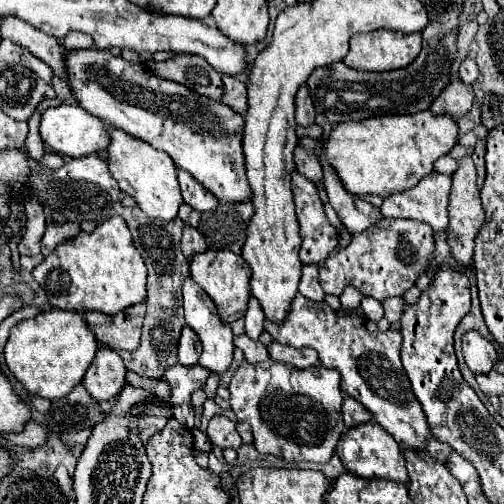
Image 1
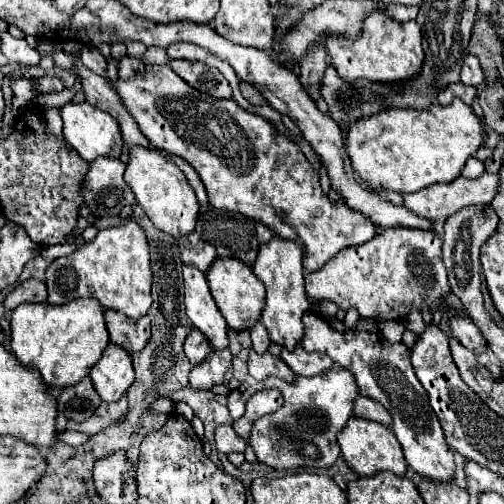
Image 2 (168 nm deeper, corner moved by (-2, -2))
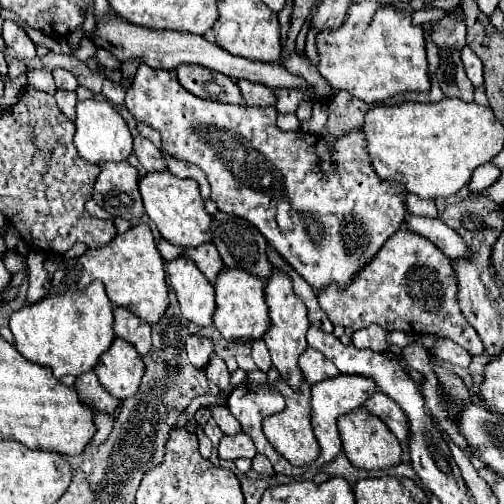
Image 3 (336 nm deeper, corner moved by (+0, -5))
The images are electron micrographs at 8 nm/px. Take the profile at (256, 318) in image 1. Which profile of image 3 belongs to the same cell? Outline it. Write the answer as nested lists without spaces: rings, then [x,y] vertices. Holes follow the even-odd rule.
[[[258,338],[258,340],[252,342],[252,358],[254,358],[256,366],[258,366],[262,372],[268,372],[268,370],[270,370],[272,360],[270,360],[268,348],[266,348],[266,344],[264,344],[262,338]]]

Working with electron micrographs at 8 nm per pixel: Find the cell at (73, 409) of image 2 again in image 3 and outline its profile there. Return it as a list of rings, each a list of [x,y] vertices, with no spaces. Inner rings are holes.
[[[86,372],[76,378],[76,392],[78,392],[80,402],[86,402],[86,406],[98,412],[112,414],[118,406],[118,398],[112,398],[108,396],[108,392],[104,392],[94,372]]]

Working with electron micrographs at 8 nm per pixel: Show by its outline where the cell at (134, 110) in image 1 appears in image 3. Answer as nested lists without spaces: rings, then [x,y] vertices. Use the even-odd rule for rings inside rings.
[[[140,64],[134,80],[132,80],[132,86],[126,90],[126,106],[128,110],[134,114],[134,118],[138,122],[144,122],[148,124],[150,128],[158,130],[160,136],[162,136],[162,148],[172,154],[174,158],[178,160],[186,160],[190,164],[196,164],[202,172],[206,172],[206,178],[210,182],[210,188],[212,188],[212,194],[210,194],[210,200],[216,202],[218,210],[222,212],[228,212],[228,214],[236,214],[236,216],[242,216],[244,220],[252,222],[262,234],[264,238],[268,240],[268,244],[272,248],[278,250],[278,254],[314,288],[314,290],[320,290],[324,286],[328,286],[330,282],[336,282],[340,286],[346,286],[370,260],[372,256],[382,248],[382,244],[402,226],[404,222],[404,216],[406,216],[406,208],[404,208],[404,198],[406,198],[406,192],[404,188],[398,184],[398,182],[392,182],[392,180],[380,180],[370,162],[368,162],[368,154],[364,152],[364,134],[362,130],[354,130],[346,136],[342,136],[338,142],[328,144],[320,138],[318,134],[308,134],[308,132],[282,132],[278,126],[276,126],[276,108],[274,106],[268,106],[268,108],[250,108],[250,106],[232,106],[232,104],[222,104],[222,102],[214,102],[214,100],[200,100],[196,98],[194,94],[186,92],[178,78],[176,78],[176,72],[174,70],[156,70],[156,68],[150,68],[148,64]]]

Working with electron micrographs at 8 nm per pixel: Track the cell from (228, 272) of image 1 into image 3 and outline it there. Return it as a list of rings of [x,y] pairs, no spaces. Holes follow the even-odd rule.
[[[228,270],[220,272],[214,284],[216,294],[216,312],[214,326],[226,340],[256,340],[262,338],[270,326],[268,306],[264,300],[264,282],[244,270]]]

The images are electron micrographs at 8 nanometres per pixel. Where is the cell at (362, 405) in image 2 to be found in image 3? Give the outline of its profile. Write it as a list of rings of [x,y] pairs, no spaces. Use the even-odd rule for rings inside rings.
[[[374,392],[362,406],[368,412],[372,412],[374,416],[378,416],[394,432],[394,436],[400,442],[406,442],[406,438],[408,438],[408,422],[406,422],[404,412],[396,406],[394,400],[390,400],[382,392]]]

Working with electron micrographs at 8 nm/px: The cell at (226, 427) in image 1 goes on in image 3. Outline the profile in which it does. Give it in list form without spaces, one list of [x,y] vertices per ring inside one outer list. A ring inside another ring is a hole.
[[[238,432],[236,436],[224,436],[218,446],[218,454],[222,460],[236,460],[236,458],[254,458],[256,446],[252,438],[244,432]]]

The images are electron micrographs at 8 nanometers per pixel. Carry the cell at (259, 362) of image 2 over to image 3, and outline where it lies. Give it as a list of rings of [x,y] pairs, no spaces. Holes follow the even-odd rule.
[[[282,378],[270,382],[270,388],[274,388],[276,392],[280,392],[286,400],[286,408],[280,414],[274,414],[270,420],[262,422],[264,428],[264,436],[268,438],[268,442],[272,442],[272,446],[294,466],[306,466],[312,464],[318,454],[320,454],[320,444],[316,442],[314,434],[312,434],[312,426],[310,426],[310,386],[306,382],[300,384],[300,390],[292,390],[288,386],[288,382],[284,382]]]

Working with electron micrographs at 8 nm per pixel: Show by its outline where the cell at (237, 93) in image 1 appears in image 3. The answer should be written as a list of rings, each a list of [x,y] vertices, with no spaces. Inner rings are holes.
[[[238,80],[238,86],[242,90],[242,98],[246,106],[274,106],[276,94],[264,84],[254,84],[248,80]]]

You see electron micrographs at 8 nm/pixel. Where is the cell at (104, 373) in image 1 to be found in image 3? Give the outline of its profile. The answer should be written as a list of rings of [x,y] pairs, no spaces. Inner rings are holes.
[[[116,338],[100,356],[98,364],[94,366],[94,374],[110,396],[124,400],[136,394],[144,374],[144,362],[132,344]]]

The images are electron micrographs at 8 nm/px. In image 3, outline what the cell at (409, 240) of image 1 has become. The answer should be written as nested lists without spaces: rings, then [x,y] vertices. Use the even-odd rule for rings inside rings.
[[[400,228],[364,266],[358,278],[348,286],[330,284],[316,292],[320,308],[328,314],[332,324],[342,324],[352,330],[362,330],[370,324],[378,324],[386,332],[416,332],[434,334],[438,338],[448,338],[472,356],[484,352],[484,344],[476,330],[466,322],[464,314],[456,302],[456,278],[448,256],[438,250],[428,238]]]

